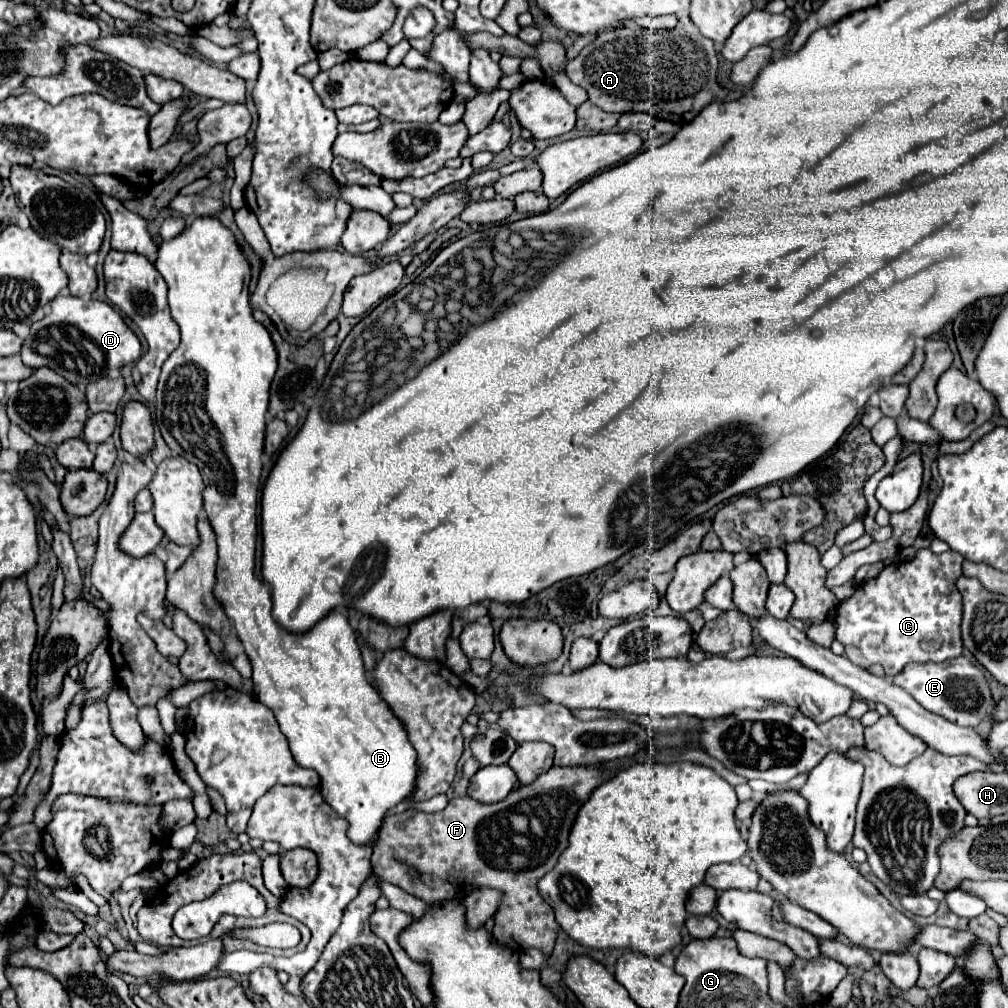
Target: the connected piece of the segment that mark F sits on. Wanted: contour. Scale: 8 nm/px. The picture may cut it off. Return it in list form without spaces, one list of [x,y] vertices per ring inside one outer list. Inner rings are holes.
[[[551,768],[497,804],[481,804],[465,796],[449,800],[439,812],[407,810],[389,816],[373,846],[373,872],[427,904],[444,901],[451,882],[457,888],[487,886],[499,890],[503,898],[493,916],[497,942],[507,946],[509,940],[519,950],[539,948],[547,964],[559,924],[555,922],[553,908],[541,900],[537,880],[555,866],[567,846],[567,834],[581,804],[609,776],[599,768]],[[515,814],[525,814],[521,816],[527,818],[525,832],[515,830]],[[409,868],[415,868],[417,874],[409,874]]]

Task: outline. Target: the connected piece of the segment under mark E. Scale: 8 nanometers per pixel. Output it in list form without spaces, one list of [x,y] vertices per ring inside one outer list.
[[[957,656],[945,662],[929,662],[929,664],[909,664],[901,676],[895,676],[893,682],[909,692],[923,708],[933,714],[941,714],[949,722],[957,726],[975,726],[993,708],[993,698],[989,692],[989,684],[985,678],[985,670],[973,664],[967,656]]]

